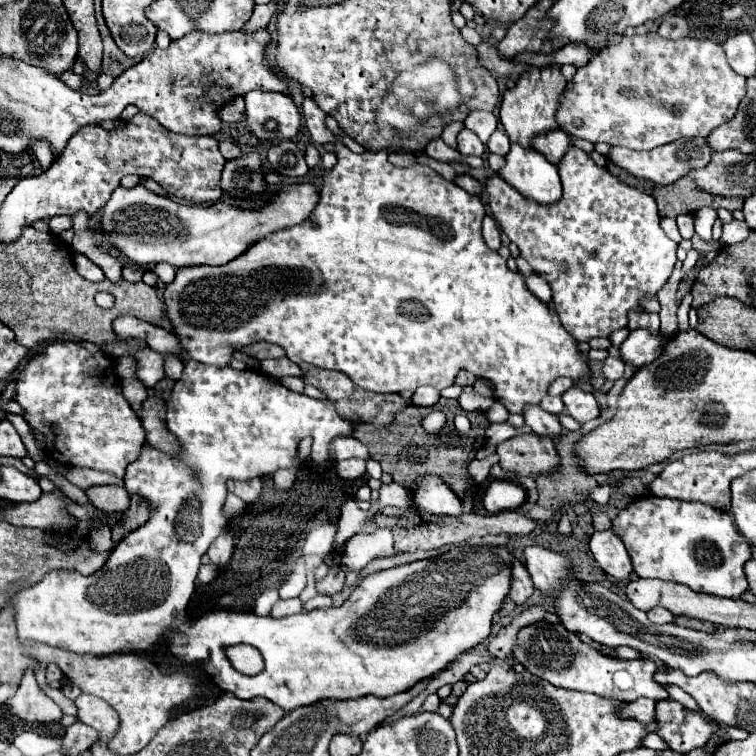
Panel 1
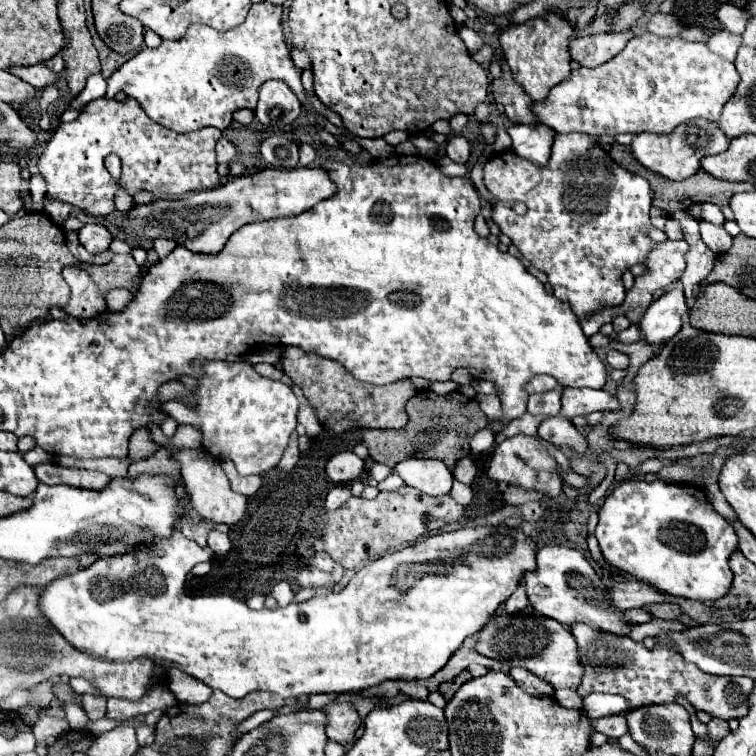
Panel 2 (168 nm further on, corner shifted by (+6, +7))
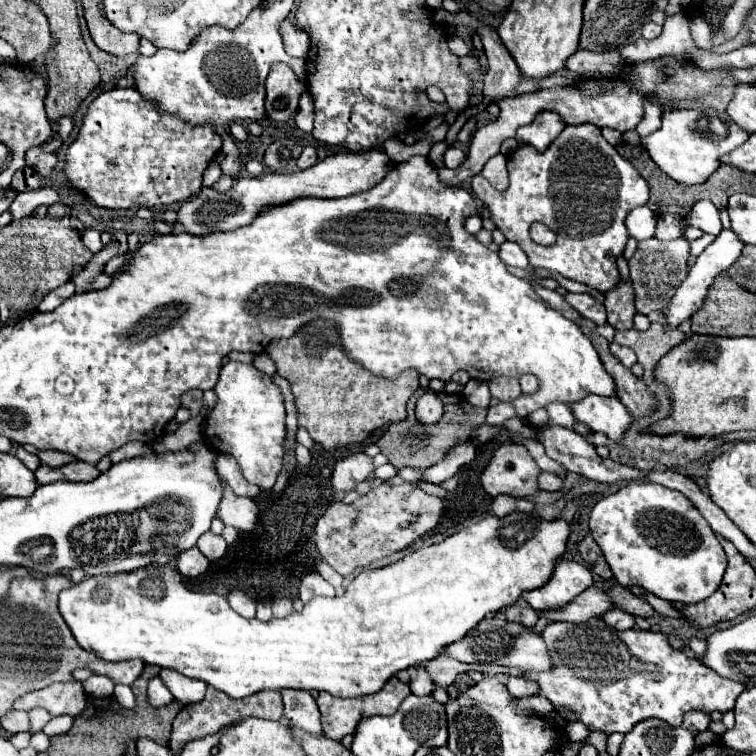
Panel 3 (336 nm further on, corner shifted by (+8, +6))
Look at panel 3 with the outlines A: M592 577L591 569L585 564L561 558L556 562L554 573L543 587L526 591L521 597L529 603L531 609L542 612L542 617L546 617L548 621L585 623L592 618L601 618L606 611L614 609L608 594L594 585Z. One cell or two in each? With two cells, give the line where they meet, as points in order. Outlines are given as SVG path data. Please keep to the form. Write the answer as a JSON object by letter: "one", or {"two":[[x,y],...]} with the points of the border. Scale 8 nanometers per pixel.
{"A":{"two":[[593,585],[577,594],[562,606],[550,607],[541,611]]}}

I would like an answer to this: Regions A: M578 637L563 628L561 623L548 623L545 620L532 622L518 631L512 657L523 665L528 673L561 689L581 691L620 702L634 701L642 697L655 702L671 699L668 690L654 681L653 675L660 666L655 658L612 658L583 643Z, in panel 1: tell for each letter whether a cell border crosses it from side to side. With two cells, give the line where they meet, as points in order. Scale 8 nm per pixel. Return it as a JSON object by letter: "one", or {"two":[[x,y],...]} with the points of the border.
{"A":"one"}

